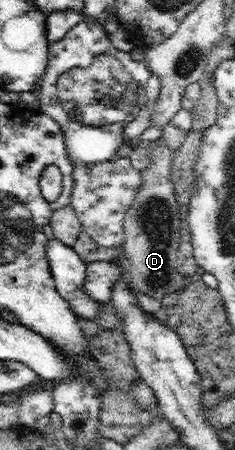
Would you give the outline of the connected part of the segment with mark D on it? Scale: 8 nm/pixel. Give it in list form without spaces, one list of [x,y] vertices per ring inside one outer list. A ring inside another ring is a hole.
[[[162,138],[148,146],[151,151],[151,164],[145,170],[139,171],[141,173],[141,186],[139,186],[125,218],[123,218],[124,241],[121,244],[123,251],[121,258],[126,263],[126,272],[133,290],[144,292],[151,298],[161,301],[165,294],[181,291],[197,277],[183,276],[177,270],[177,248],[179,248],[181,238],[181,220],[179,219],[180,208],[174,193],[174,184],[170,179],[174,152],[167,147]]]

